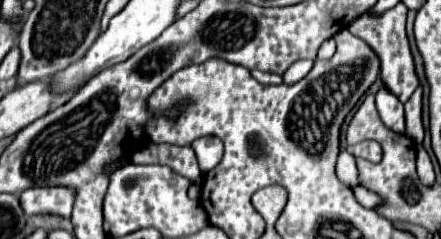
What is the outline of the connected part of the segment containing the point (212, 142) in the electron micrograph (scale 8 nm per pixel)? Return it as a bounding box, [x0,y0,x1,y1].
[192,135,224,173]

